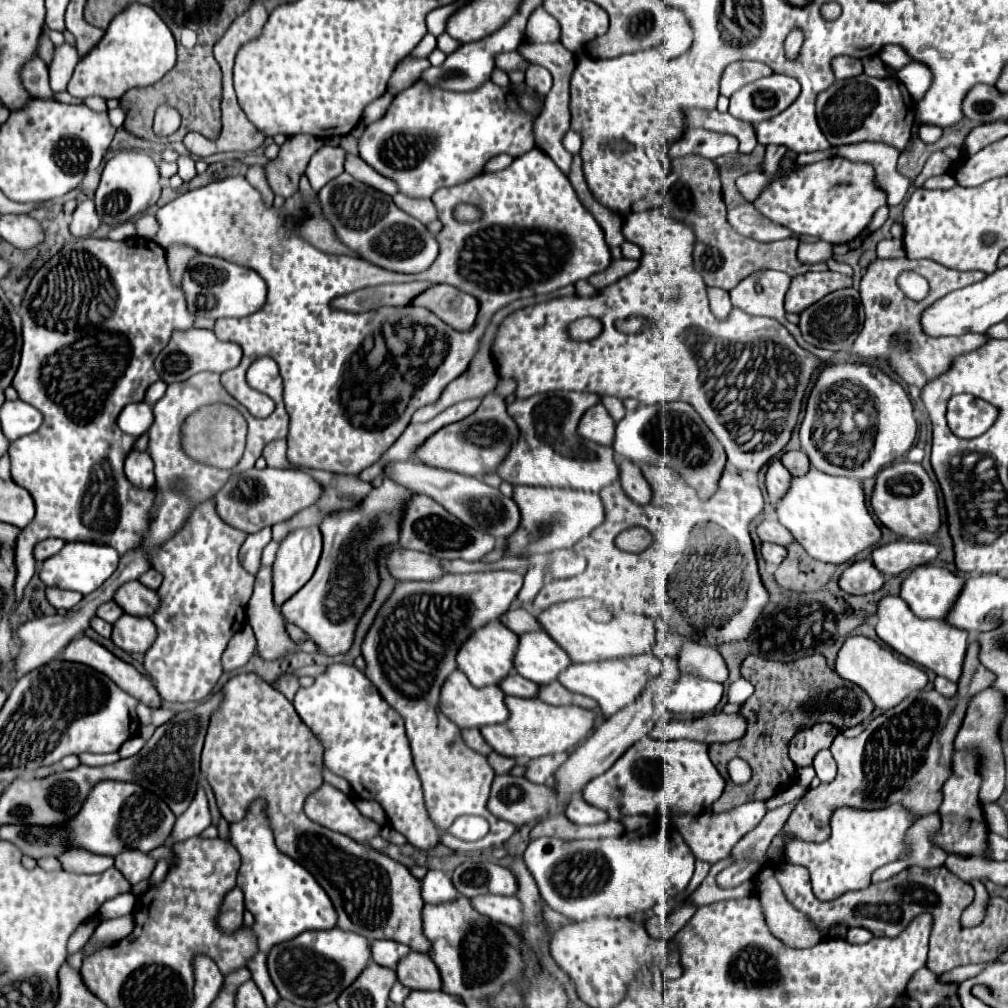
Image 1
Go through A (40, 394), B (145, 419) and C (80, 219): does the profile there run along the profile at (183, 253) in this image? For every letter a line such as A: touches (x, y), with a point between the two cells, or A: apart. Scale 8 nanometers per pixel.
A: touches (169, 269)
B: apart
C: apart

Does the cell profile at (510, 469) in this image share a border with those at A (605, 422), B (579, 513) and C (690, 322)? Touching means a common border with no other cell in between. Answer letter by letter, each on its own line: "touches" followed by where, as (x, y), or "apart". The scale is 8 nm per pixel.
A: touches (581, 435)
B: touches (555, 487)
C: touches (560, 390)

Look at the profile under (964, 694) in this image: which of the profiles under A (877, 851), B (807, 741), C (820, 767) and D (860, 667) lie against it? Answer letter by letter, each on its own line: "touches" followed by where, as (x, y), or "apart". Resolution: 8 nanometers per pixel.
A: touches (850, 807)
B: touches (833, 739)
C: touches (836, 767)
D: touches (905, 698)

